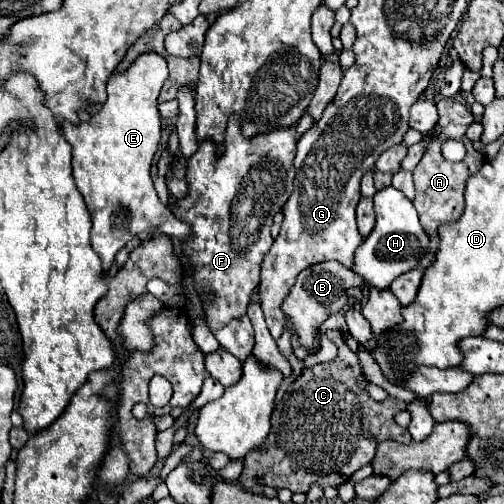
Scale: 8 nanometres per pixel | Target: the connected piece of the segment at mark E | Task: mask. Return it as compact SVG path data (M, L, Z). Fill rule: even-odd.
M142 54L130 70L108 80L108 100L86 124L62 124L62 134L72 146L72 176L84 204L92 216L92 248L102 260L102 274L108 274L114 256L136 234L158 230L170 238L184 240L190 226L180 222L172 210L160 202L150 178L152 158L160 142L158 94L168 78L168 66L158 54Z

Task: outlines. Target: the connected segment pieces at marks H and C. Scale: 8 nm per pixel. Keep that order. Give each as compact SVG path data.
M386 186L374 196L374 214L376 214L376 224L374 230L370 232L368 238L358 246L354 266L352 270L362 276L368 284L376 288L388 288L394 278L400 274L418 268L420 256L424 256L426 246L428 246L428 236L424 234L416 208L414 204L394 186Z
M326 330L326 336L338 346L338 358L326 364L316 364L310 370L304 370L296 382L290 384L284 398L276 404L272 412L272 434L268 436L268 450L260 454L258 462L244 462L244 470L240 474L240 484L250 490L256 484L266 484L272 488L288 488L292 492L308 492L312 484L326 486L342 486L358 468L366 466L376 452L376 446L382 440L396 440L400 444L410 444L412 436L406 428L400 428L394 422L394 414L406 410L406 402L398 398L386 398L382 402L372 400L364 390L358 388L358 380L364 380L364 372L360 370L358 356L344 344L340 330Z

